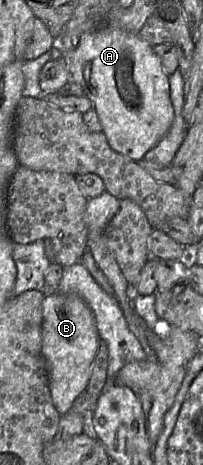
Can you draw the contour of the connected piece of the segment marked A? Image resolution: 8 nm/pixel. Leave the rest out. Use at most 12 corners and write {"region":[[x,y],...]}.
{"region":[[138,34],[54,40],[117,153],[170,130],[169,76]]}

